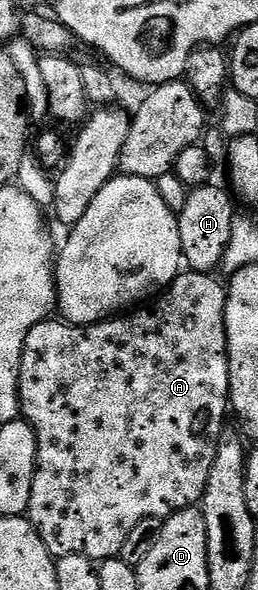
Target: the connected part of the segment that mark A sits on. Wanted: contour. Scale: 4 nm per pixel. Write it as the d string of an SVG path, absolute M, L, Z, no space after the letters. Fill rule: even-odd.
M182 271L170 283L168 289L164 290L163 295L136 311L114 315L106 320L96 321L94 325L70 325L61 319L46 319L31 327L19 367L21 417L33 428L37 440L37 470L31 483L31 503L27 516L39 539L43 539L47 551L52 553L54 558L83 555L94 563L116 558L127 539L127 534L138 523L143 523L143 519L170 517L180 509L196 506L204 497L207 475L211 475L211 467L215 463L217 442L221 440L222 432L226 428L225 409L227 413L230 408L229 344L225 330L227 289L215 278L216 276L207 273Z

